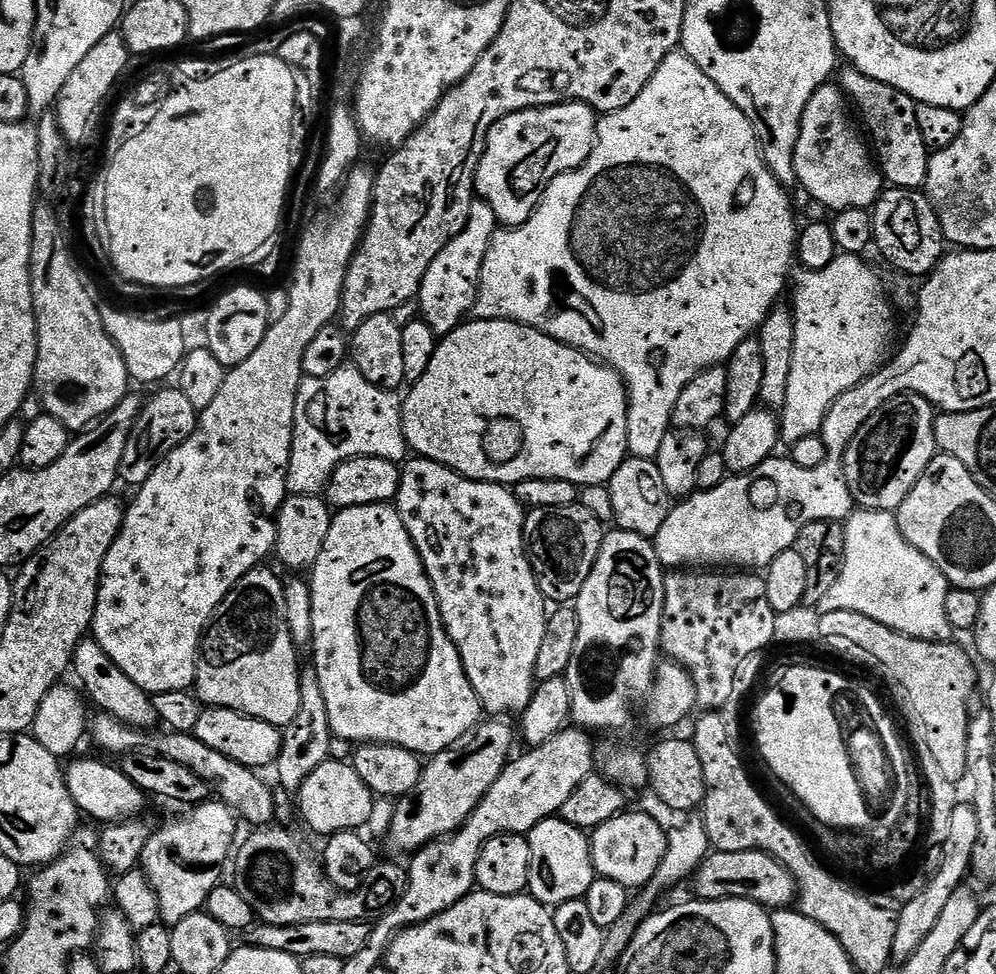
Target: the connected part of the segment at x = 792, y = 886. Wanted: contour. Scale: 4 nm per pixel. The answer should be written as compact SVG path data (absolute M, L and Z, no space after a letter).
M713 851L694 873L695 895L702 900L753 900L763 908L787 908L797 899L796 879L765 852Z

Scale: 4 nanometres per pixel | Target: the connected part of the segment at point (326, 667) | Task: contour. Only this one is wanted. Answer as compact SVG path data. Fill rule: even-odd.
M367 504L366 506L339 509L332 517L330 534L326 534L326 546L322 546L322 554L318 554L318 562L310 569L310 583L312 605L314 606L314 638L310 655L312 655L313 662L316 663L314 671L320 683L322 698L326 698L326 714L330 718L332 735L337 741L353 740L353 745L356 746L393 744L415 752L421 758L431 758L437 756L442 750L454 746L454 742L461 740L469 730L481 723L480 699L478 694L474 694L474 686L470 686L466 678L462 658L454 642L448 636L448 631L444 629L436 595L424 569L424 563L420 561L418 550L395 507L388 504Z

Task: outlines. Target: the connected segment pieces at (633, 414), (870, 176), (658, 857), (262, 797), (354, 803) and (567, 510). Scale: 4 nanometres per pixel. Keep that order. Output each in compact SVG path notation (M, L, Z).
M674 51L660 63L642 94L638 94L630 106L597 119L596 145L583 166L554 178L525 224L495 232L490 250L486 250L486 262L482 262L480 293L471 315L477 320L512 320L515 324L525 324L613 368L624 379L628 390L628 452L638 458L655 460L662 438L670 431L678 394L682 394L702 370L727 362L743 340L759 333L764 319L777 307L779 300L776 299L788 284L792 263L795 265L798 260L798 223L788 192L789 189L779 184L766 166L756 129L746 114L742 114L742 110L738 110L738 106L734 106L706 74L702 74L689 56L683 51Z
M835 83L823 84L814 98L806 102L798 146L794 150L794 170L799 187L804 187L822 207L832 208L833 213L851 208L871 209L886 187L873 153L850 111L850 101Z
M625 810L619 816L602 822L590 832L597 877L613 880L630 890L640 890L655 877L668 848L668 835L666 828L644 812Z
M100 714L97 717L97 720L93 719L90 724L90 740L102 751L123 758L134 752L147 750L162 758L170 758L170 762L178 762L186 766L186 770L194 770L194 774L198 774L198 778L208 784L220 803L228 805L243 823L245 820L246 823L252 824L248 826L268 826L275 821L272 819L276 816L276 796L272 793L271 786L260 777L263 775L210 750L210 746L206 746L206 742L202 742L193 733L164 730L161 731L161 736L152 736L147 731L131 728L113 716Z
M329 758L325 764L318 766L310 778L300 787L300 816L317 832L321 838L329 838L336 832L355 832L363 829L370 818L370 810L374 803L374 794L358 778L351 763L344 764L337 758Z
M580 503L571 504L570 506L558 506L557 508L533 508L524 517L524 539L526 541L526 555L528 561L531 562L532 568L536 572L536 581L542 590L545 601L553 602L560 606L567 605L569 602L575 601L576 595L582 590L582 586L586 582L586 578L590 578L590 570L594 570L594 562L600 553L600 547L606 535L605 525L598 519L594 518L594 514L590 514L590 510L586 510Z

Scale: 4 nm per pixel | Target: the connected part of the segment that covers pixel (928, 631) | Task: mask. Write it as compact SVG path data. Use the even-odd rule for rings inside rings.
M856 510L844 524L844 565L840 568L834 586L830 586L830 594L822 598L818 608L821 613L854 610L910 638L948 642L954 636L946 612L949 591L949 582L940 575L938 566L930 562L926 554L906 542L893 513ZM851 584L860 588L864 597L856 596L851 600ZM927 588L928 604L916 608L916 592L924 592ZM903 592L904 597L900 597Z

